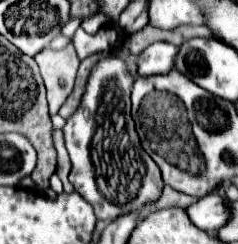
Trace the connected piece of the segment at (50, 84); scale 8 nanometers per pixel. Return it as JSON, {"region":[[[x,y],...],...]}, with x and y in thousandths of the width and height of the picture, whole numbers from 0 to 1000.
{"region":[[[303,184],[252,209],[185,201],[185,217],[160,217],[143,242],[168,266],[168,291],[193,340],[210,471],[235,471],[244,447],[286,406],[286,389],[303,381],[336,242]]]}

